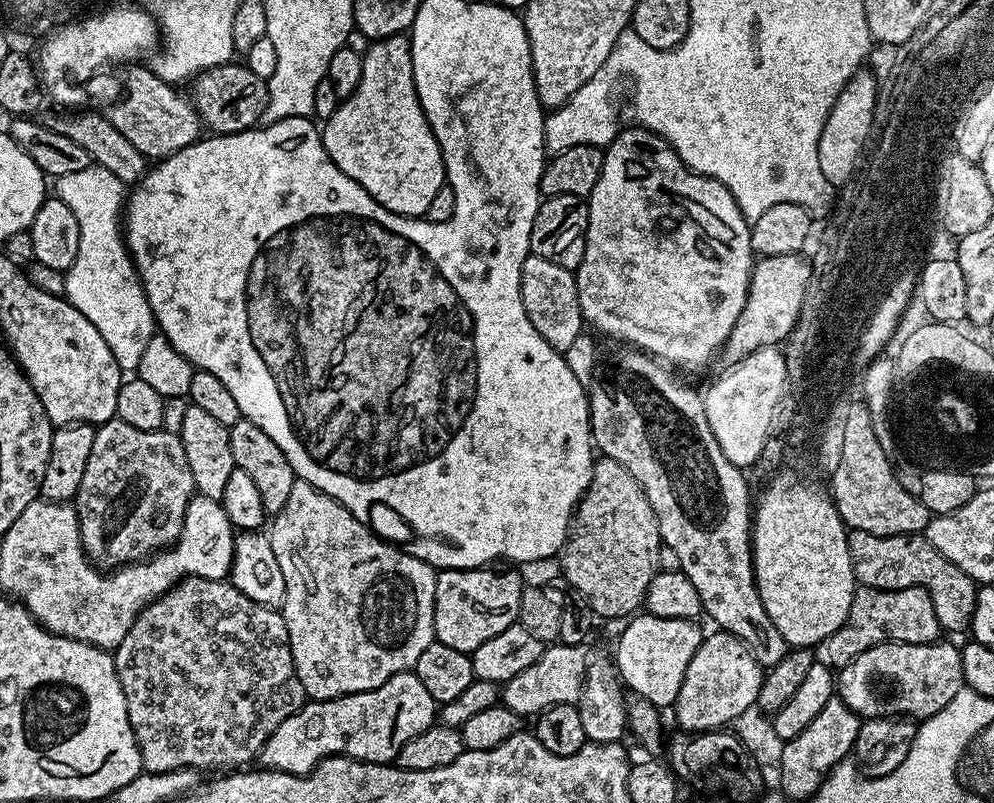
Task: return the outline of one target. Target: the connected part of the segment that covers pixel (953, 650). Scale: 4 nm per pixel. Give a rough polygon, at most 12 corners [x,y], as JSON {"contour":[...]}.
{"contour":[[879,644],[839,669],[864,720],[927,718],[965,687],[957,645]]}

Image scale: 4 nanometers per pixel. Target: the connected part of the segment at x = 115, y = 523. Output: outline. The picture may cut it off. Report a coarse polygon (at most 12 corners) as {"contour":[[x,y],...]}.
{"contour":[[96,428],[74,501],[89,561],[175,545],[194,474],[179,435]]}

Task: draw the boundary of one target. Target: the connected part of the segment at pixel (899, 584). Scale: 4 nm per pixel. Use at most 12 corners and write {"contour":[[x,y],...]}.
{"contour":[[851,530],[857,585],[921,588],[945,633],[971,625],[978,591],[923,534]]}

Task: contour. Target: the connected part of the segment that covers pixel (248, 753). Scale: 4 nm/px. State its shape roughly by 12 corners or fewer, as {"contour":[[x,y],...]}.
{"contour":[[185,576],[115,648],[144,772],[306,703],[283,615]]}

